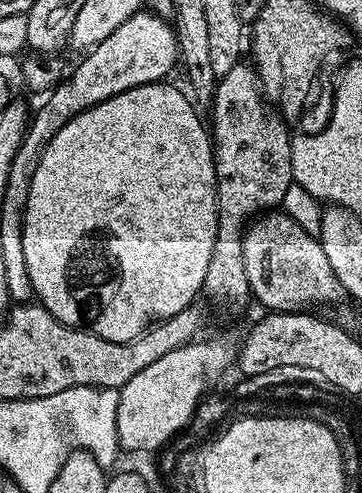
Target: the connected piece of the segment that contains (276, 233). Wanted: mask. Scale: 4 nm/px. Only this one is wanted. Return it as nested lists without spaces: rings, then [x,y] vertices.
[[[271,210],[259,214],[248,223],[243,230],[241,254],[245,264],[245,278],[251,287],[251,296],[259,299],[271,312],[298,312],[306,309],[306,304],[335,304],[344,299],[345,293],[341,282],[337,282],[337,274],[333,274],[333,266],[329,266],[329,258],[325,258],[325,250],[318,239],[311,236],[282,210]]]

